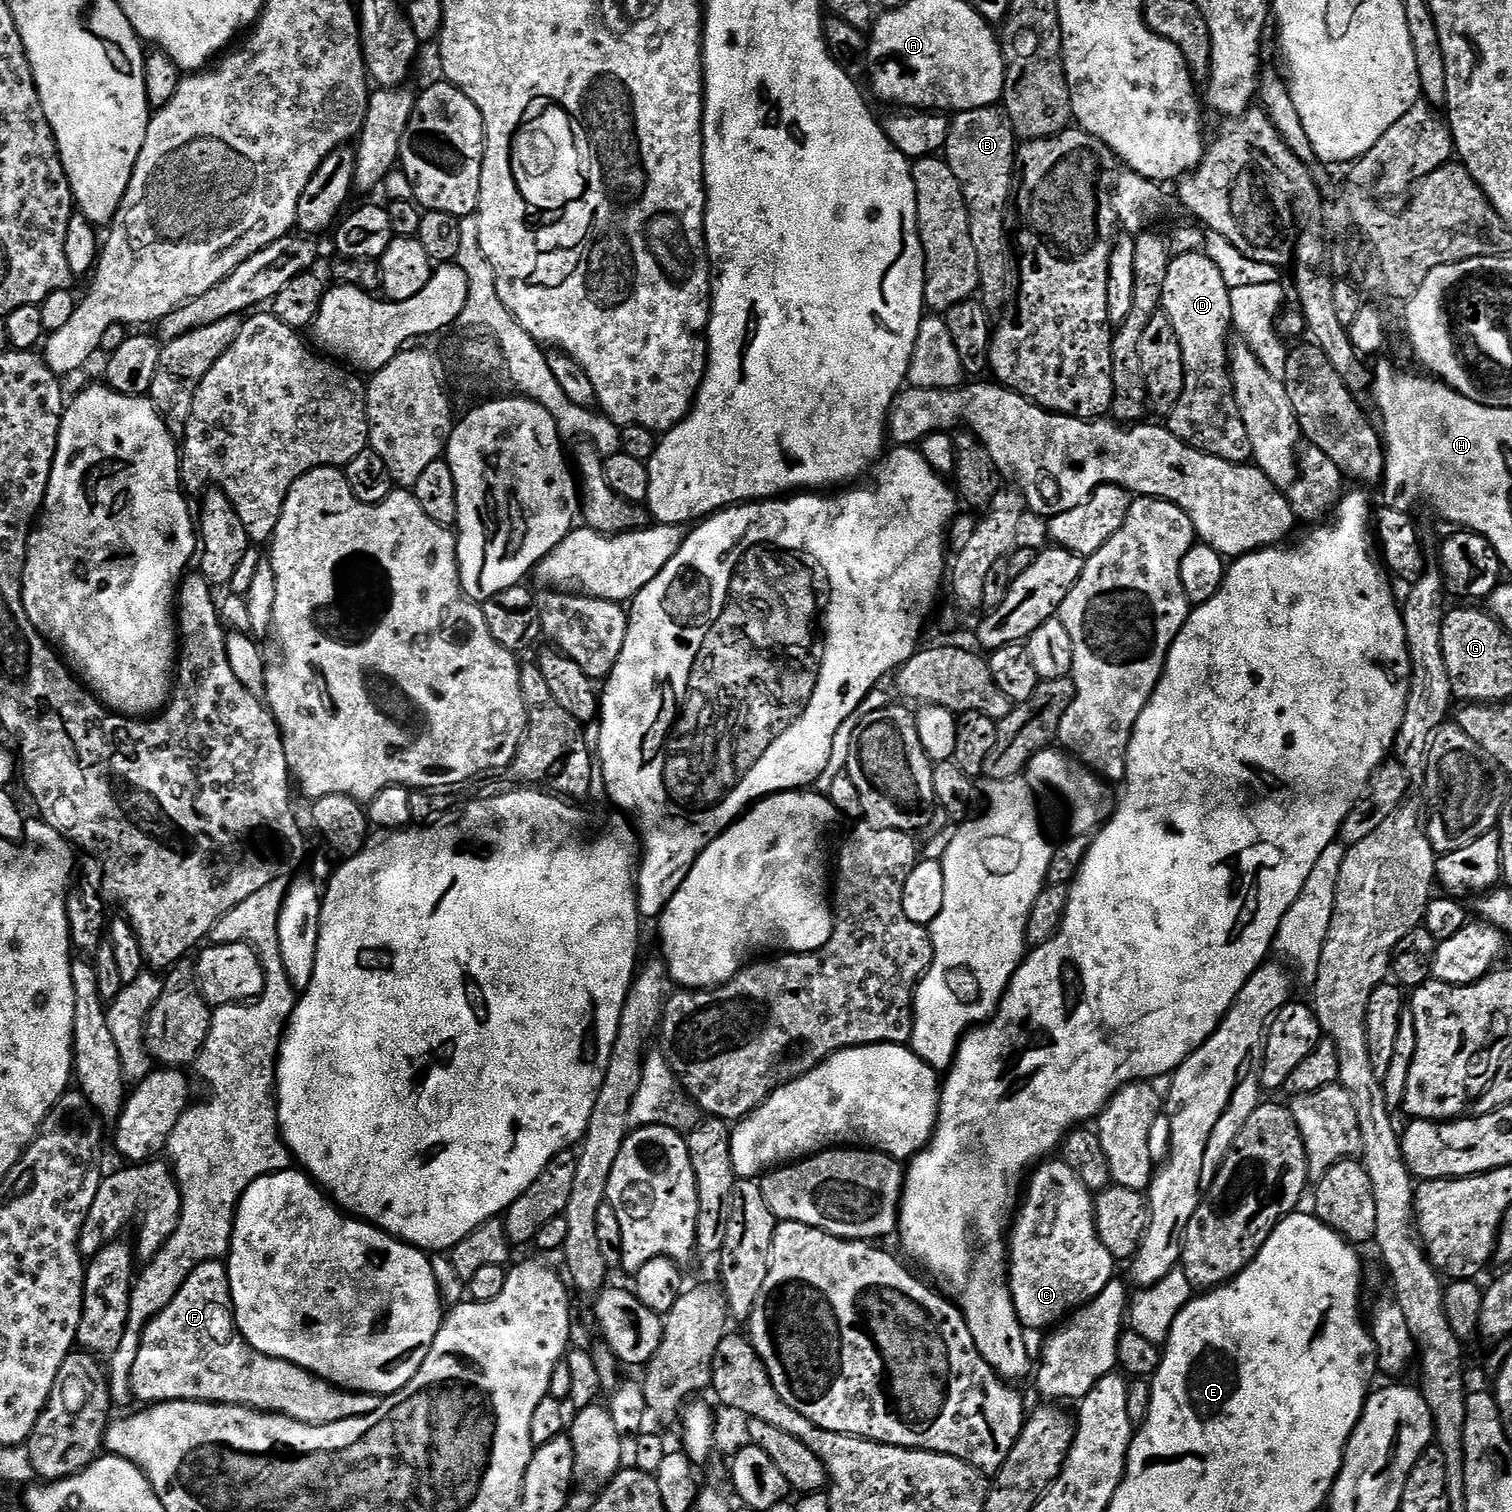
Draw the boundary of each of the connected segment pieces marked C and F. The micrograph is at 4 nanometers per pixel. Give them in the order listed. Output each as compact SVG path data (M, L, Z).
M1052 1158L1041 1163L1027 1181L1026 1191L1010 1232L1008 1288L1012 1292L1014 1310L1020 1323L1028 1330L1048 1327L1051 1329L1059 1325L1069 1314L1102 1294L1104 1287L1113 1280L1115 1272L1112 1271L1115 1268L1118 1268L1117 1261L1113 1260L1110 1250L1106 1250L1106 1246L1102 1246L1098 1238L1093 1193L1089 1192L1086 1186L1082 1186L1078 1174L1074 1174L1074 1170L1070 1170L1070 1166L1065 1164L1063 1159Z
M218 1260L202 1262L195 1268L182 1282L178 1294L174 1294L170 1306L140 1333L130 1386L133 1397L144 1406L171 1400L237 1404L303 1424L329 1424L374 1414L381 1402L381 1397L374 1394L337 1388L312 1372L254 1350L236 1327L228 1269Z

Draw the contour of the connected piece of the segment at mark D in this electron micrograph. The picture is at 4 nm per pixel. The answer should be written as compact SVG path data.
M1200 250L1171 257L1166 270L1166 283L1162 285L1160 306L1164 315L1170 318L1174 326L1174 334L1178 334L1184 359L1184 389L1182 398L1178 398L1174 410L1166 418L1168 431L1173 432L1178 439L1185 440L1190 447L1197 448L1200 452L1228 460L1231 464L1245 463L1251 457L1252 447L1248 441L1236 399L1232 397L1232 380L1228 375L1230 294L1218 267L1214 266L1214 262Z

